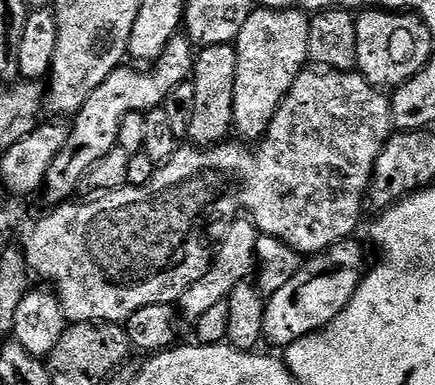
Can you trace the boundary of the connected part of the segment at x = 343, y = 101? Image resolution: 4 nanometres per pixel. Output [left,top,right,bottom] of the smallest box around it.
[22,70,394,324]

